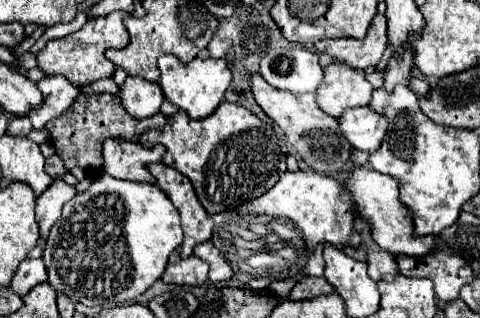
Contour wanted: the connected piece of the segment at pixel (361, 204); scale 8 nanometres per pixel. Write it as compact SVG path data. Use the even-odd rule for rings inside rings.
M357 166L349 172L343 188L353 196L353 214L363 218L371 224L373 240L391 254L405 254L405 256L423 256L429 250L445 246L440 236L413 236L413 220L409 210L399 200L399 184L391 176L379 174L367 166Z

